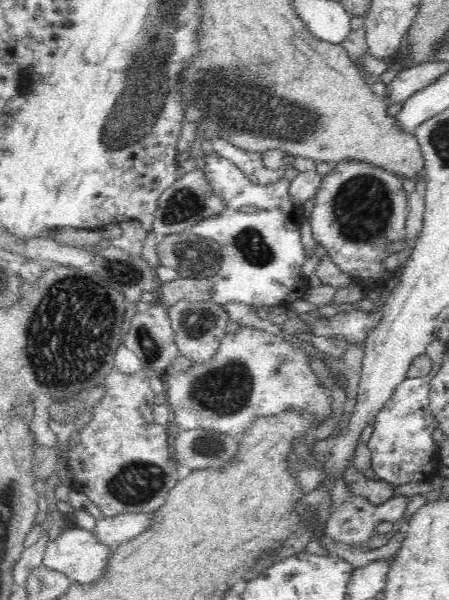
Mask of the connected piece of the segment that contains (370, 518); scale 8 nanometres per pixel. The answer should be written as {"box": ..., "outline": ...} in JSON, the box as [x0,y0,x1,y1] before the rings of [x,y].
{"box":[323,487,410,548],"outline":[[[348,487],[345,490],[340,489],[332,504],[331,516],[327,520],[323,532],[325,532],[327,538],[333,538],[333,540],[343,542],[348,546],[367,548],[368,541],[375,534],[374,528],[376,528],[376,524],[380,524],[384,520],[392,523],[400,520],[404,516],[406,508],[408,508],[410,497],[405,495],[394,496],[387,502],[384,502],[384,504],[375,506],[366,500],[366,498],[352,493]]]}

